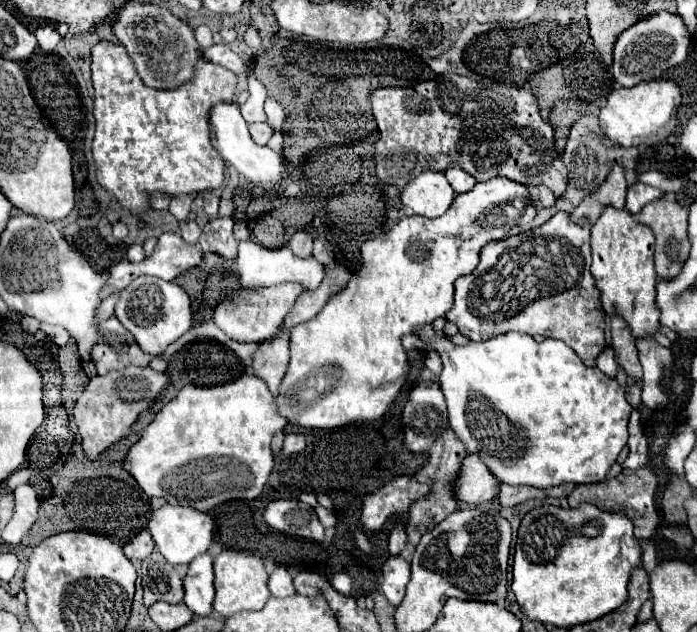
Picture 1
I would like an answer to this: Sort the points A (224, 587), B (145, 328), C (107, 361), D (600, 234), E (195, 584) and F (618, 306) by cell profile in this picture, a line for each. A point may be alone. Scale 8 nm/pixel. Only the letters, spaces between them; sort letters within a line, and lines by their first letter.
A
B
C
D F
E

